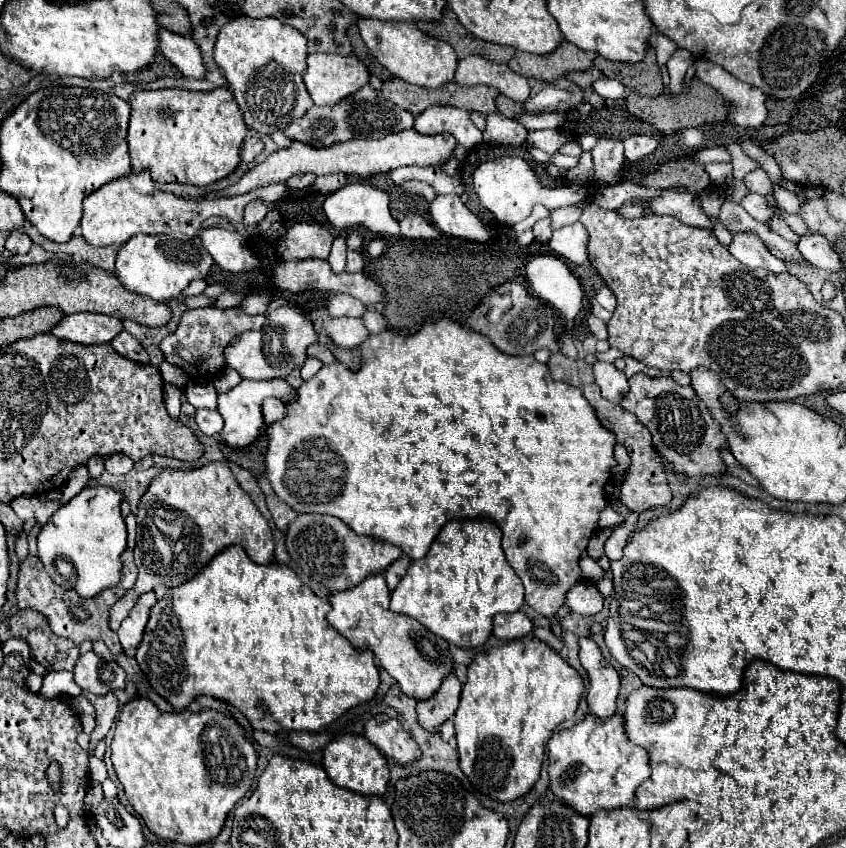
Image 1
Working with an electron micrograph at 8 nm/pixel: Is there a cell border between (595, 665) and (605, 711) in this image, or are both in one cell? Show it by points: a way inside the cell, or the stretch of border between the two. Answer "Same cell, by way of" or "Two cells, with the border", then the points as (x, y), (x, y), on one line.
Same cell, by way of (603, 689)

